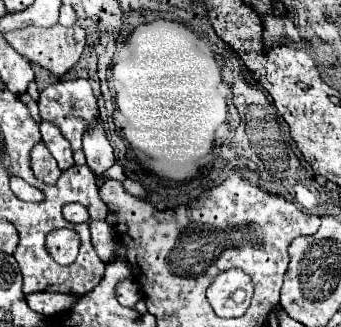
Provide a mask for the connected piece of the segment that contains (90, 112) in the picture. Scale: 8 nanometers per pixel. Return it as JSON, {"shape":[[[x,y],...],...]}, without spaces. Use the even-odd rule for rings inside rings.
{"shape":[[[83,78],[63,80],[63,82],[47,86],[39,96],[39,112],[41,112],[43,120],[47,120],[51,124],[57,124],[57,128],[61,130],[65,140],[71,144],[73,152],[81,148],[81,138],[83,138],[85,130],[91,128],[93,124],[99,124],[97,98],[95,98],[89,82],[83,80]]]}

